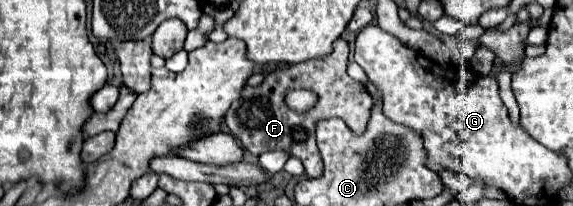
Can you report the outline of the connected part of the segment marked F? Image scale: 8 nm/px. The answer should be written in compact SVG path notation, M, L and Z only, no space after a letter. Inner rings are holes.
M337 40L333 42L333 54L327 58L269 72L259 86L245 86L225 116L225 124L231 136L235 136L241 146L255 156L267 150L287 150L303 162L305 174L309 178L319 178L323 174L323 160L315 144L315 122L337 116L343 118L349 128L353 128L353 134L363 134L371 114L371 98L365 92L365 86L347 74L347 64L349 44L347 40ZM289 90L311 90L319 96L319 104L307 112L295 112L285 104L285 94Z

